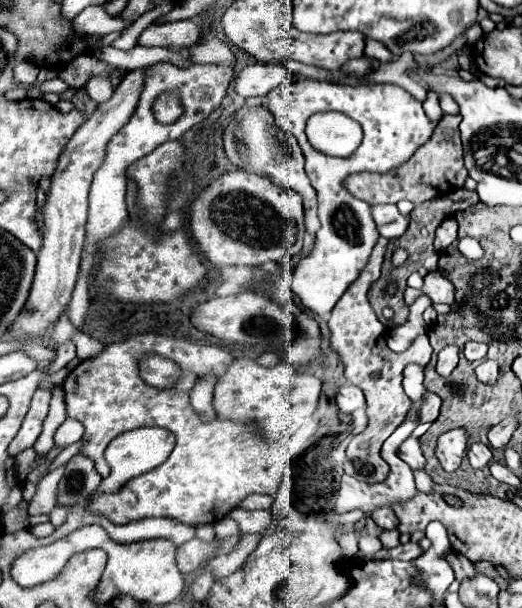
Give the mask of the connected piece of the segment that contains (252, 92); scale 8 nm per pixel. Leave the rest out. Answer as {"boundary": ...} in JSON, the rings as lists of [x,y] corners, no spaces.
{"boundary":[[[251,64],[235,78],[235,92],[243,98],[265,96],[269,90],[287,82],[289,70],[283,64]]]}

